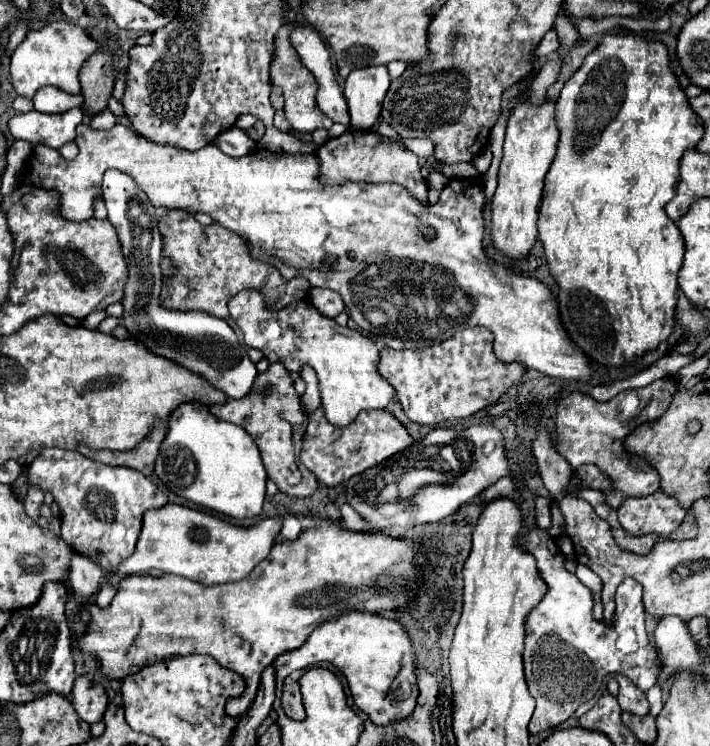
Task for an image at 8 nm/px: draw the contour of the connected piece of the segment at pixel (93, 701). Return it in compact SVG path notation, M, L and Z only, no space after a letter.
M86 676L76 678L74 690L72 690L72 706L84 722L88 724L100 722L104 716L106 704L108 704L108 698L102 686L92 684Z

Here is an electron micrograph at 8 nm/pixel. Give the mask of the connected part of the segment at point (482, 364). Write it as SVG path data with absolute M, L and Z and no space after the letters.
M476 326L476 328L466 328L462 330L462 334L456 334L448 340L444 340L442 344L424 348L424 350L384 350L380 356L380 374L382 378L386 378L398 396L398 402L402 404L404 412L408 414L408 418L412 422L418 424L438 424L444 420L460 420L466 416L476 414L478 410L490 406L492 402L498 402L498 398L502 396L502 392L506 392L508 388L512 388L514 384L518 384L518 380L524 374L522 366L504 366L492 352L492 332L484 326Z

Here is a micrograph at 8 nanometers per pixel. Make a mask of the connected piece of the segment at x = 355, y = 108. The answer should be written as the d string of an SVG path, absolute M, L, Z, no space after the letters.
M368 66L350 72L344 86L344 98L354 130L370 130L378 122L388 88L390 74L386 66Z

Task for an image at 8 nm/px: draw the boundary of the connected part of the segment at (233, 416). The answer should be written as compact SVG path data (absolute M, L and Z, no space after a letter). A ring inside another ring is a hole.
M274 362L268 366L266 372L256 376L250 394L246 394L240 400L226 400L224 404L210 406L210 412L216 418L242 426L254 438L254 442L262 454L262 464L266 468L266 474L278 488L296 486L302 478L300 470L296 466L296 456L294 456L294 446L292 446L292 426L290 426L290 422L286 422L280 416L280 410L278 410L278 408L284 408L288 398L294 398L294 396L298 398L298 392L294 390L288 370L284 368L282 362ZM268 384L272 384L272 392L268 396L262 396L262 390Z

